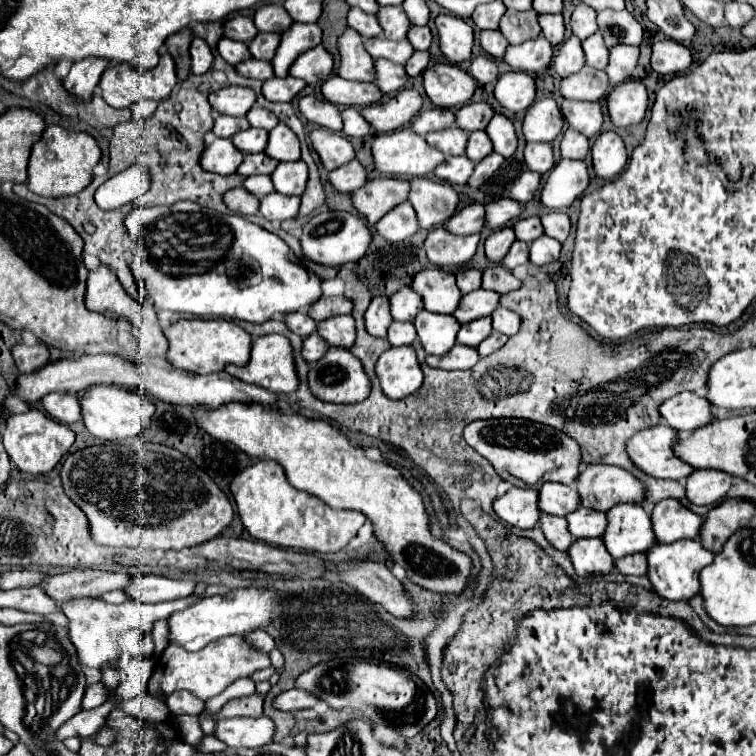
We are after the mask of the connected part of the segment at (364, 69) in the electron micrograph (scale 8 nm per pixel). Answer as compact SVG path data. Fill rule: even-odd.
M347 28L339 38L339 54L341 66L337 70L339 76L345 80L359 80L359 82L375 82L375 60L365 50L361 34L353 28Z

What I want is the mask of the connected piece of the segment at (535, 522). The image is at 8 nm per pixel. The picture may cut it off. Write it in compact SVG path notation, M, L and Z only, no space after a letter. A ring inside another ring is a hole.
M511 488L505 496L493 502L497 516L517 528L539 526L539 494L533 488Z

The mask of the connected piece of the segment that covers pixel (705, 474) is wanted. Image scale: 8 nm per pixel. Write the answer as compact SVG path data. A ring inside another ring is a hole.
M695 470L687 478L687 498L693 504L717 504L729 492L733 476L721 470Z

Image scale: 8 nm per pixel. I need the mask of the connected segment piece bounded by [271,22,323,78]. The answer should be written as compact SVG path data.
M295 22L289 30L285 30L281 34L279 50L271 62L275 74L279 78L285 78L289 74L291 64L297 60L299 54L321 44L321 34L323 32L317 24L301 24L301 22Z

